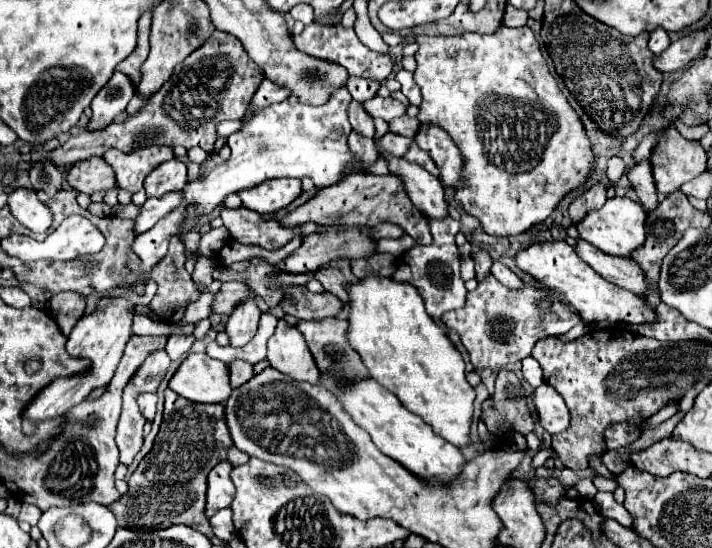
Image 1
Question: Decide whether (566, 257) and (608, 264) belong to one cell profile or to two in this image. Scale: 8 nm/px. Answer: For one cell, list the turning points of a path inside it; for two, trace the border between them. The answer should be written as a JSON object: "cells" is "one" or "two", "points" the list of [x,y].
{"cells":"two","points":[[573,247],[576,250],[576,255],[579,255],[582,261],[591,265],[594,271],[604,277],[606,281],[610,281],[610,283],[641,296]]}

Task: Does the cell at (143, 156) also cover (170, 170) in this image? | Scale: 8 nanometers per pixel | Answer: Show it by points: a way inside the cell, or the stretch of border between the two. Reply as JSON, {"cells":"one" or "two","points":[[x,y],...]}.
{"cells":"two","points":[[143,188],[145,178],[147,178],[148,173],[154,167],[160,166],[160,163],[175,157]]}

